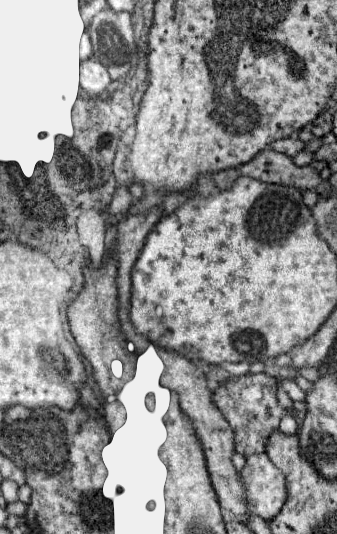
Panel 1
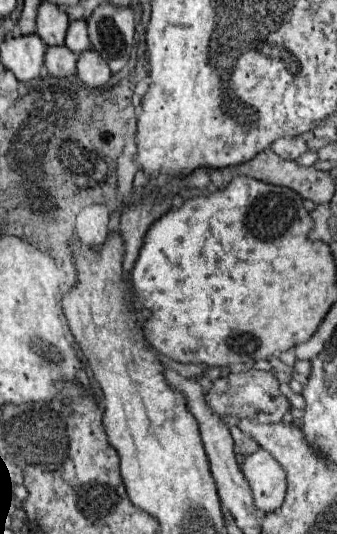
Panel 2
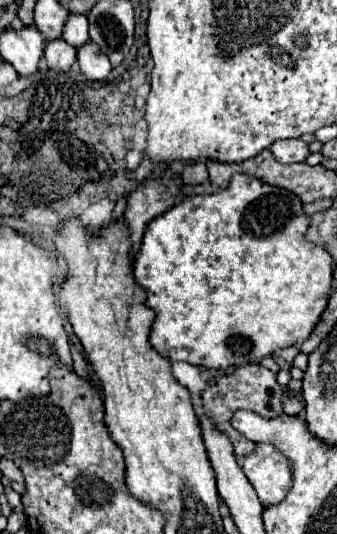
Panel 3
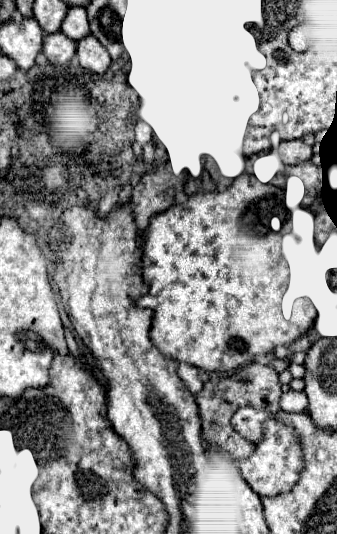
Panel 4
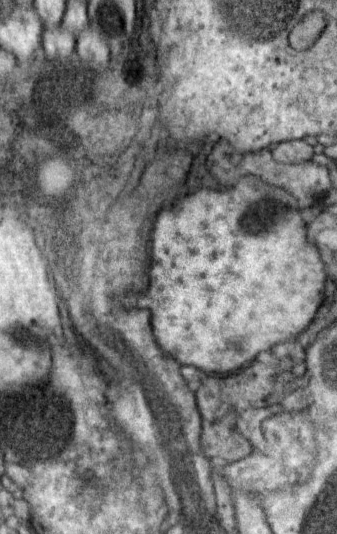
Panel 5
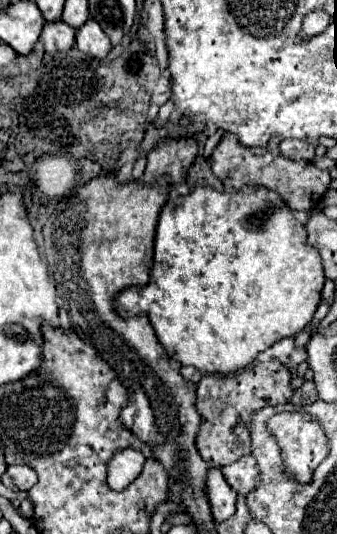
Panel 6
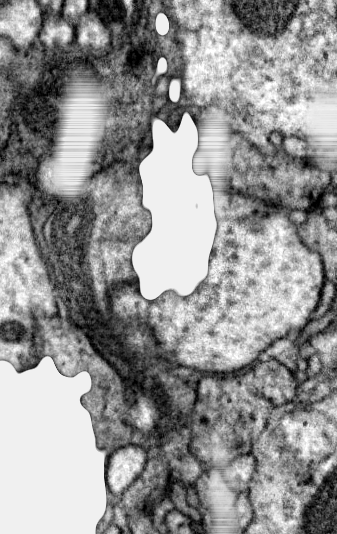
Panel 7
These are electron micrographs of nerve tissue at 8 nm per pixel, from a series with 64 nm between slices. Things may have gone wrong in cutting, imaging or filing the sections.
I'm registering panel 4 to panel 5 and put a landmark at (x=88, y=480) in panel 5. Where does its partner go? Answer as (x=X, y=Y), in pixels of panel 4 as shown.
(x=88, y=480)

